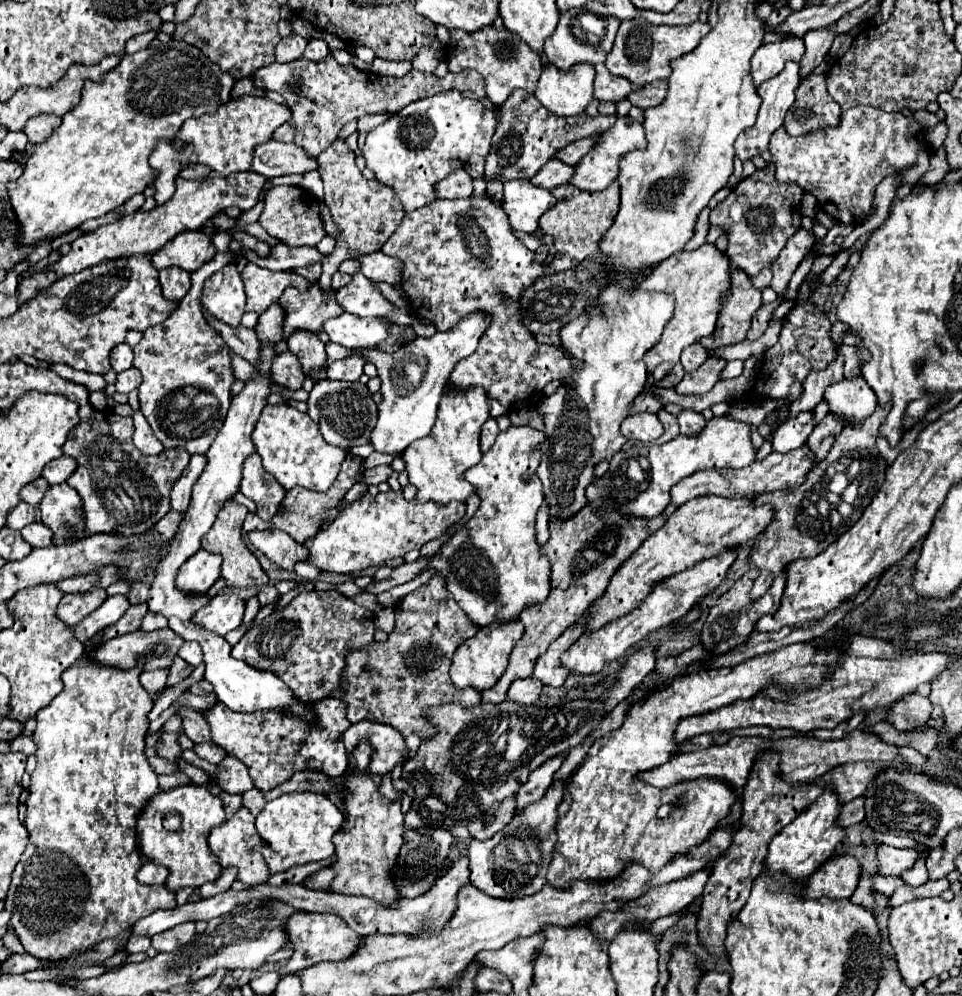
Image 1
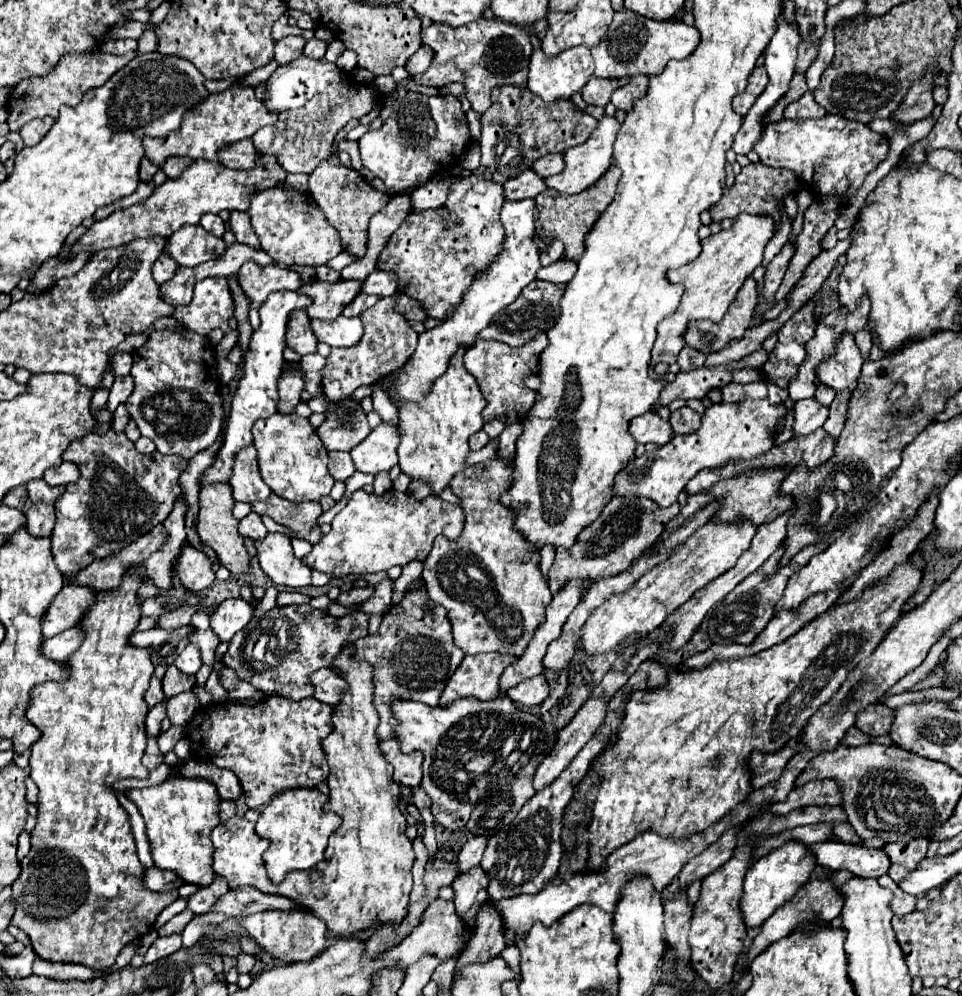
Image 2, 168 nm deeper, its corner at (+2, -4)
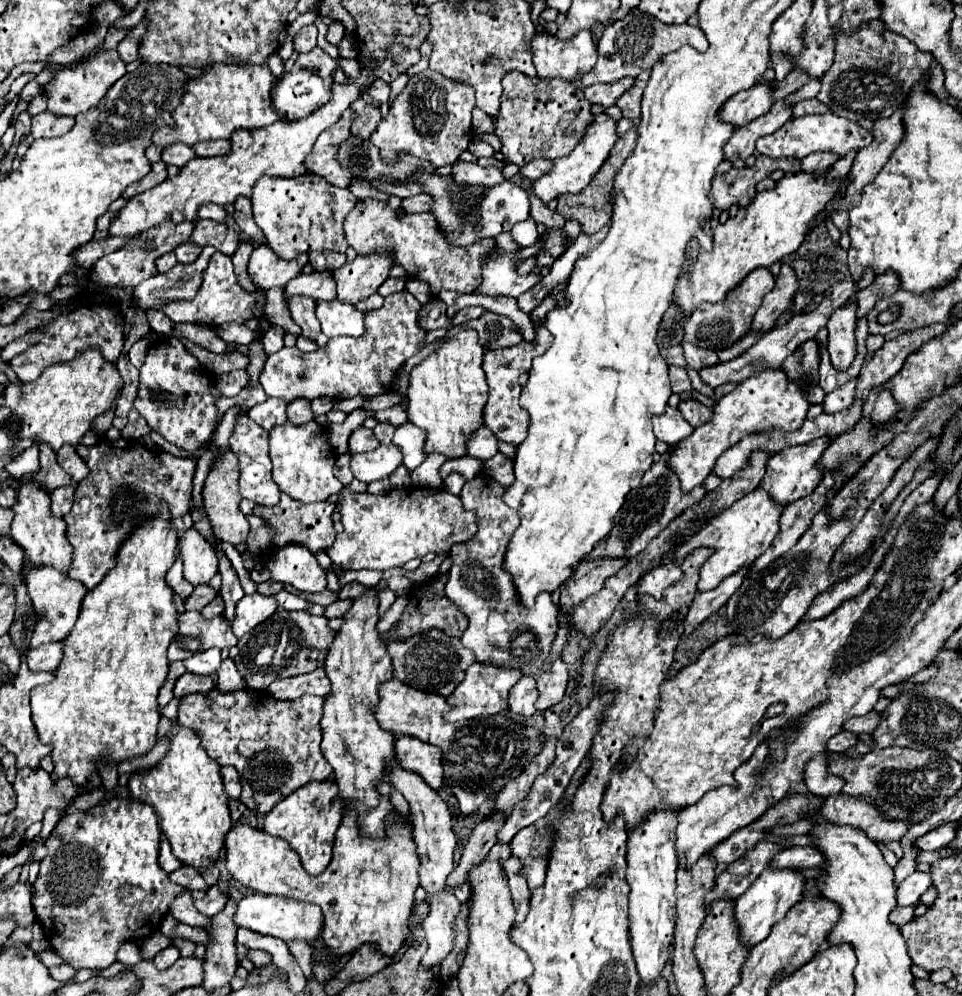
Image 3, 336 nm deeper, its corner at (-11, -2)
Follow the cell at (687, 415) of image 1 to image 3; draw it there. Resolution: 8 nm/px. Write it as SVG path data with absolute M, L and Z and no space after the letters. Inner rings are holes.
M689 398L689 400L681 400L679 402L679 412L683 414L683 418L693 426L693 428L699 428L703 426L705 422L711 420L711 408L703 406L701 402Z

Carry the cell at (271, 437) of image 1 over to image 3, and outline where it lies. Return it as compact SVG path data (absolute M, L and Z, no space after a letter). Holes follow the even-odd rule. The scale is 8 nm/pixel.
M291 422L283 426L275 426L269 436L271 460L273 460L273 480L279 490L299 502L321 502L331 494L339 494L343 484L333 476L335 452L329 444L327 430L323 430L317 422L307 422L303 426L295 426Z

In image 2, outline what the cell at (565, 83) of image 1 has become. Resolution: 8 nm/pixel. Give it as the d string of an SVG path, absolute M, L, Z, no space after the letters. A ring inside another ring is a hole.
M574 46L564 50L558 56L546 56L542 50L534 50L530 56L530 74L528 74L528 90L540 96L544 102L570 100L572 94L580 92L592 76L592 54L588 46Z

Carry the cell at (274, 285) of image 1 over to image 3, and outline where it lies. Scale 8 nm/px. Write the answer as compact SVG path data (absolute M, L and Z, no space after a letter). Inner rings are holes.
M261 244L253 250L247 272L257 288L269 290L273 286L285 286L291 278L299 276L305 264L307 256L297 256L297 260L281 260L273 254L273 250L269 250L269 246Z

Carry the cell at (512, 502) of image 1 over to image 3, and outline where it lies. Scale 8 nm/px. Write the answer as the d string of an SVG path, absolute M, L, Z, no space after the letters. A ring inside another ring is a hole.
M481 474L465 482L459 496L467 510L477 512L479 532L469 542L451 548L453 566L449 570L445 592L469 618L469 628L461 636L463 646L475 652L479 664L519 664L523 674L537 676L539 700L535 706L537 710L547 710L561 702L567 688L567 668L563 660L555 660L543 670L543 664L547 664L549 658L549 648L557 636L559 610L551 596L537 596L531 610L517 604L517 590L513 588L511 576L503 570L503 558L513 532L519 528L519 516L503 502L503 492L505 486L495 480L481 482ZM491 616L499 618L499 630L489 630Z

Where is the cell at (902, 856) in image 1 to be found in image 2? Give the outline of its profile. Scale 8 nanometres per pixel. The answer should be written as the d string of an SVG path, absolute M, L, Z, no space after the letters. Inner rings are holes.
M818 842L810 846L820 866L832 870L850 870L862 878L880 878L890 870L890 858L882 848L866 848L846 842Z

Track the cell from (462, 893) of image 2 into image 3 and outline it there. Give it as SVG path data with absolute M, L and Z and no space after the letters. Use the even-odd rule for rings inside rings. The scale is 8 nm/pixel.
M497 840L497 842L495 842L495 846L491 848L491 852L489 852L487 860L497 860L497 862L501 862L501 864L503 864L509 856L511 856L511 854L509 854L509 842L501 844L501 840Z

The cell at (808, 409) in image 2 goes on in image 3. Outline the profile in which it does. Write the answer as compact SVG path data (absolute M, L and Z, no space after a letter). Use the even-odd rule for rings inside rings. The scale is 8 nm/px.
M857 378L849 380L849 382L845 382L843 386L839 386L837 390L829 392L829 394L825 396L825 402L823 402L825 412L831 414L831 412L839 412L839 410L849 408L849 404L851 404L853 398L855 398L855 386L857 386Z

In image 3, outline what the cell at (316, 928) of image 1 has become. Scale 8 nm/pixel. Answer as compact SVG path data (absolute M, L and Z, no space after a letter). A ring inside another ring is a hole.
M249 894L239 900L237 904L237 914L235 914L235 924L241 928L249 928L259 934L271 934L281 940L315 940L321 934L321 924L323 924L323 914L321 908L309 902L299 902L289 896L271 896L271 894Z

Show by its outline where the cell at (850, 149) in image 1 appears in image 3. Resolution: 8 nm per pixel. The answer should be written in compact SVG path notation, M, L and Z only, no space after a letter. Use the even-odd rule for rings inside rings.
M827 112L827 114L819 114L819 116L791 118L773 134L759 138L757 152L763 156L769 156L769 158L799 158L801 160L811 152L827 152L827 150L831 150L839 156L845 156L849 150L861 150L871 142L873 142L871 130L865 130L865 128L857 126L855 122L841 118L833 112Z

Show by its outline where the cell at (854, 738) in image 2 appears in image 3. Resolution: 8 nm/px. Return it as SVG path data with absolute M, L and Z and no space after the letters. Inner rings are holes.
M837 732L837 736L833 736L833 740L829 740L829 752L845 752L847 748L857 744L857 736L853 732Z

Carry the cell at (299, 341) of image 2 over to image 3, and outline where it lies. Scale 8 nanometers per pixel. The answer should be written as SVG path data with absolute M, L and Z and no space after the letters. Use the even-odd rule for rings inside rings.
M293 296L293 300L289 300L289 310L291 310L291 318L295 320L295 324L301 326L303 336L313 340L321 332L319 320L315 316L315 300L313 298Z

